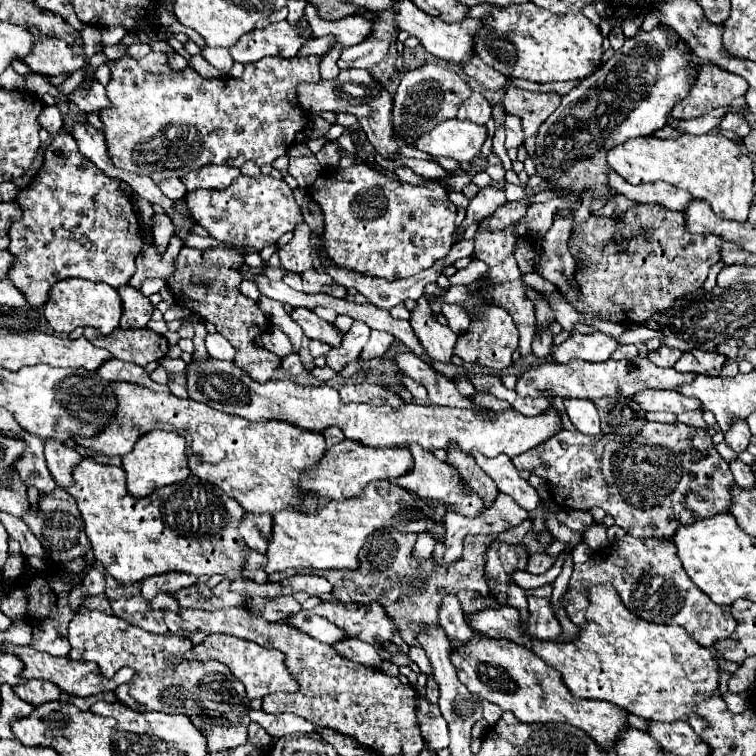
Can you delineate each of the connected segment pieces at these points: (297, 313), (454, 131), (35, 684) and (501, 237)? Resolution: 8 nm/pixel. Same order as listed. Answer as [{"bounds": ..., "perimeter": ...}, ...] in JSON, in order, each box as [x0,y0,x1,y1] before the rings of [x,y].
[{"bounds":[291,308,345,348],"perimeter":[[[295,308],[293,314],[291,314],[291,318],[303,328],[303,332],[309,338],[327,342],[331,348],[339,348],[341,346],[341,340],[343,340],[345,334],[339,332],[335,324],[329,324],[323,318],[319,318],[315,312],[311,312],[307,308]]]},{"bounds":[415,118,487,162],"perimeter":[[[455,118],[441,122],[437,128],[417,138],[415,146],[437,158],[447,156],[457,162],[469,162],[479,156],[487,138],[485,126]]]},{"bounds":[13,680,61,706],"perimeter":[[[27,680],[25,684],[15,686],[13,690],[21,700],[25,700],[31,706],[39,706],[41,702],[51,702],[61,698],[61,690],[47,680]]]},{"bounds":[475,228,515,266],"perimeter":[[[507,228],[503,232],[477,232],[475,234],[475,256],[489,266],[499,264],[507,254],[513,252],[515,236]]]}]

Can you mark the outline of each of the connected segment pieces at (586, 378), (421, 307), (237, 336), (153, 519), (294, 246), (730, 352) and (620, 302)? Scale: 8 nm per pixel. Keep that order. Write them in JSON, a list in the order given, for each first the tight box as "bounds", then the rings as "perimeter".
[{"bounds":[515,358,697,398],"perimeter":[[[647,358],[633,360],[605,360],[605,362],[585,362],[573,360],[569,364],[545,362],[537,368],[531,368],[523,376],[519,376],[515,392],[521,396],[561,396],[561,398],[633,398],[641,390],[677,390],[685,382],[693,382],[697,374],[681,374],[675,368],[659,368],[651,364]]]},{"bounds":[411,283,457,364],"perimeter":[[[437,283],[428,284],[425,287],[424,295],[417,300],[417,308],[411,314],[411,326],[417,334],[417,338],[421,340],[421,344],[425,346],[427,354],[437,360],[437,362],[445,362],[449,364],[453,358],[453,350],[455,350],[455,342],[457,342],[457,334],[451,332],[449,326],[439,324],[433,316],[431,316],[431,308],[429,308],[429,300],[426,296],[428,293],[440,295],[444,291]]]},{"bounds":[167,244,281,382],"perimeter":[[[219,244],[207,250],[181,248],[175,258],[175,272],[167,278],[167,288],[173,292],[175,302],[185,306],[191,314],[203,322],[215,324],[217,332],[223,334],[235,348],[233,364],[249,374],[255,382],[269,382],[281,368],[281,356],[259,346],[259,336],[271,328],[269,318],[261,312],[255,300],[241,294],[239,284],[243,282],[241,266],[245,266],[245,252],[233,246]]]},{"bounds":[67,456,249,584],"perimeter":[[[89,456],[73,470],[73,478],[75,484],[67,492],[77,500],[95,560],[117,582],[129,584],[167,572],[221,574],[229,580],[249,578],[245,570],[249,546],[239,534],[245,510],[211,482],[189,476],[183,482],[155,490],[147,498],[135,498],[127,494],[123,468],[97,464]]]},{"bounds":[279,224,313,272],"perimeter":[[[299,224],[295,228],[293,240],[279,250],[279,258],[281,258],[281,268],[285,270],[303,272],[303,270],[313,268],[311,230],[307,228],[307,224]]]},{"bounds":[717,338,739,358],"perimeter":[[[729,338],[729,340],[721,342],[721,344],[717,346],[717,350],[719,350],[721,354],[725,354],[727,358],[737,358],[737,352],[739,352],[739,346],[737,346],[737,342],[735,342],[733,338]]]},{"bounds":[571,204,721,322],"perimeter":[[[637,204],[621,220],[591,216],[577,228],[577,236],[573,238],[571,254],[575,256],[577,250],[583,250],[587,260],[587,268],[575,274],[581,300],[573,306],[587,314],[587,318],[597,316],[613,322],[645,322],[657,310],[671,308],[677,298],[699,290],[709,274],[709,268],[719,262],[721,240],[715,236],[687,234],[683,232],[683,226],[683,212],[671,212],[653,204]]]}]

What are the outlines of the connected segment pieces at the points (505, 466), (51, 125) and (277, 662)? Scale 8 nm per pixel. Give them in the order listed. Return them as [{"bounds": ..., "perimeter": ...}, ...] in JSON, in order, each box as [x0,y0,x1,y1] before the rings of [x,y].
[{"bounds":[475,454,541,510],"perimeter":[[[475,454],[475,462],[481,466],[481,470],[485,470],[485,474],[489,474],[489,478],[493,478],[499,492],[511,496],[521,508],[535,510],[541,504],[537,490],[519,476],[511,458],[485,458],[483,454]]]},{"bounds":[39,106,63,134],"perimeter":[[[45,106],[43,112],[39,114],[39,124],[45,128],[49,134],[57,134],[63,128],[63,116],[57,106]]]},{"bounds":[203,634,299,698],"perimeter":[[[213,634],[203,640],[203,646],[207,648],[207,658],[219,660],[231,668],[231,672],[245,684],[247,696],[253,698],[263,698],[271,692],[297,692],[299,684],[297,680],[289,674],[285,666],[285,656],[281,650],[269,650],[263,646],[257,646],[255,642],[245,642],[243,638],[233,638],[229,634]]]}]

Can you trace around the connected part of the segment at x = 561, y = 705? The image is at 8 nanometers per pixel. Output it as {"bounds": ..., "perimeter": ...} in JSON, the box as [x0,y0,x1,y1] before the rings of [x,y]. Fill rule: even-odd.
{"bounds":[451,636,629,750],"perimeter":[[[475,636],[467,646],[453,650],[451,660],[457,668],[459,680],[473,694],[513,712],[521,722],[565,722],[577,726],[585,730],[585,734],[589,734],[603,750],[613,750],[619,736],[625,732],[625,728],[629,728],[625,710],[603,700],[575,698],[565,682],[561,682],[561,674],[557,674],[557,670],[545,664],[527,646],[511,640],[485,640]]]}

